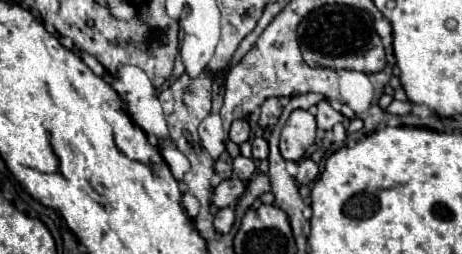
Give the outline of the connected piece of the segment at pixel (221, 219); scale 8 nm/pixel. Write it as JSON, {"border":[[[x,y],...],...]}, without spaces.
{"border":[[[221,208],[217,214],[215,214],[215,230],[219,232],[219,234],[227,234],[229,230],[231,230],[231,226],[233,226],[233,222],[235,222],[235,212],[233,212],[233,208]]]}

